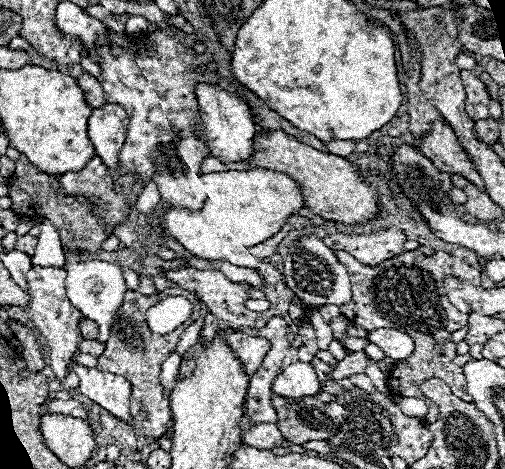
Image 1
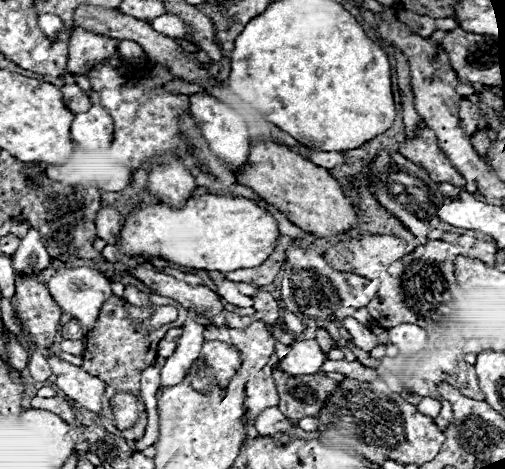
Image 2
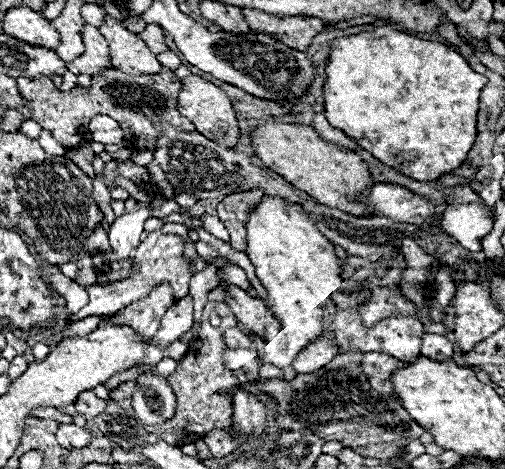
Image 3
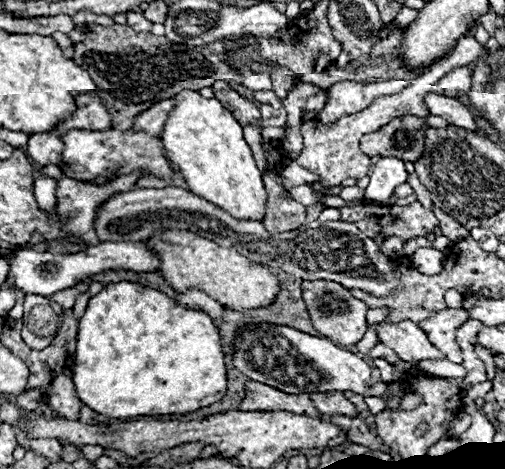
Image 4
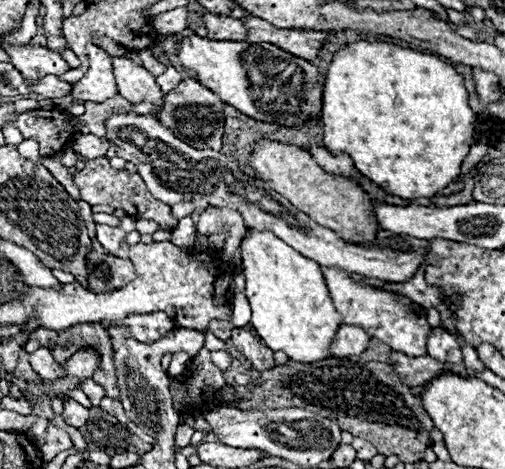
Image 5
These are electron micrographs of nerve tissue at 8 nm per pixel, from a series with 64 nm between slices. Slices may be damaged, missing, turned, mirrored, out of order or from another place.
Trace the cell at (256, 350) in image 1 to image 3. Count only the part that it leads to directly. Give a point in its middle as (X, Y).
(143, 317)

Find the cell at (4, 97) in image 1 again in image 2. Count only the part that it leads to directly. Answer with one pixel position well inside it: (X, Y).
(28, 118)

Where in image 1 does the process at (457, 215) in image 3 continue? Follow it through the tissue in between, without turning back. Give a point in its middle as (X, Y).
(164, 3)

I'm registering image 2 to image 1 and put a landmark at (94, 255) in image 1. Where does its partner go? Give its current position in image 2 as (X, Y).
(79, 255)

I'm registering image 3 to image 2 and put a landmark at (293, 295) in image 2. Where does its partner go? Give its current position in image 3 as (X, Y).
(200, 189)

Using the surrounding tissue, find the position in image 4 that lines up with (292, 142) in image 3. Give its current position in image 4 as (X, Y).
(251, 296)

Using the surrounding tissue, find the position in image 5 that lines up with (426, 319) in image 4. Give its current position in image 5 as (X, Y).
(105, 89)

